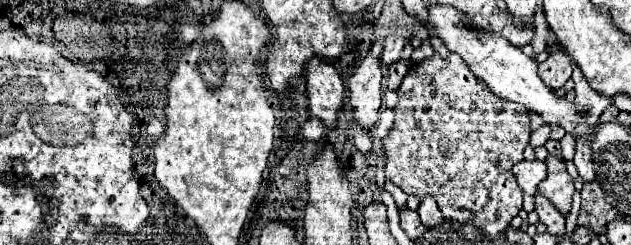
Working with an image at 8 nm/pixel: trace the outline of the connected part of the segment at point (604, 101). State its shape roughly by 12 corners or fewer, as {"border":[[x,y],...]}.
{"border":[[572,61],[578,111],[594,127],[612,99],[590,89],[582,71]]}

